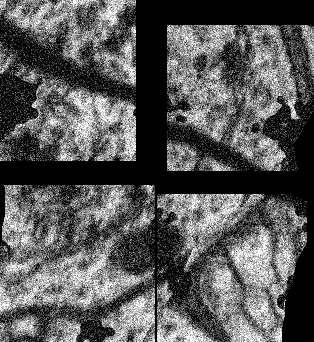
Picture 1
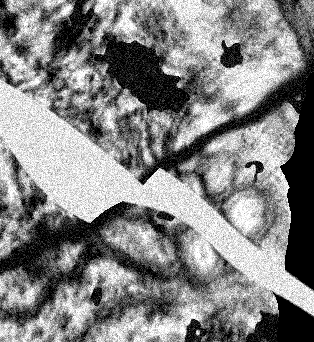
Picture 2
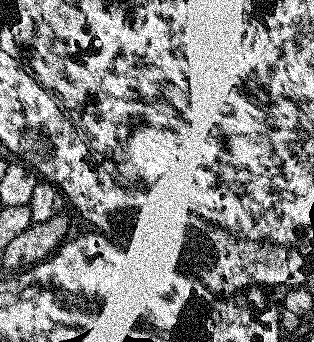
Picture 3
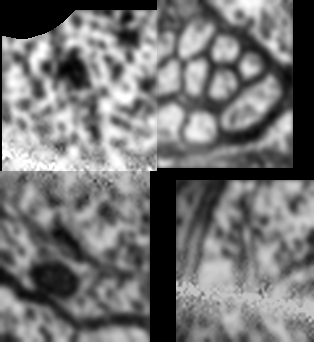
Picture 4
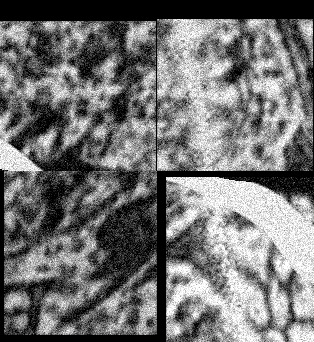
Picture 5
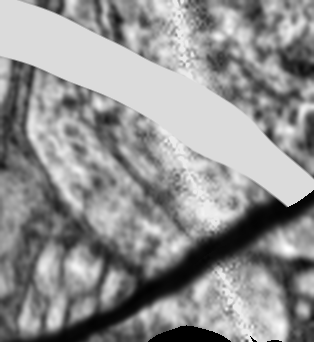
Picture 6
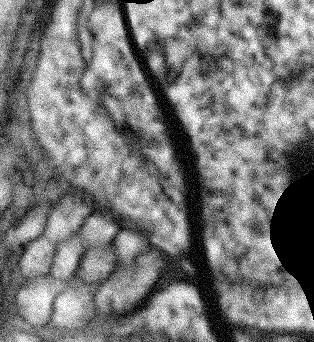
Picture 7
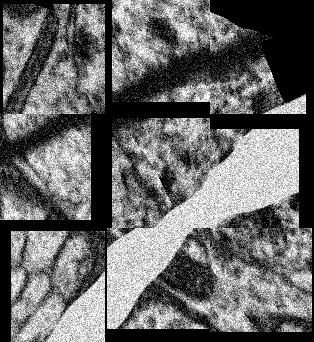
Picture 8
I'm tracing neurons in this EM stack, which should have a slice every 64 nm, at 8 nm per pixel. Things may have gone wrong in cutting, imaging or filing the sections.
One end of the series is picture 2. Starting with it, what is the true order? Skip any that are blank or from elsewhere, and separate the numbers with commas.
2, 4, 7, 3, 6, 5, 1, 8

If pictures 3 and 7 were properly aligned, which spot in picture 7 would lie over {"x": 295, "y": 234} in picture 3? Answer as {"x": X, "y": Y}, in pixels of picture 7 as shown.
{"x": 278, "y": 276}

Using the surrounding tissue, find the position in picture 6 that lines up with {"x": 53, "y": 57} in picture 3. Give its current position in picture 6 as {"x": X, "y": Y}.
{"x": 134, "y": 129}

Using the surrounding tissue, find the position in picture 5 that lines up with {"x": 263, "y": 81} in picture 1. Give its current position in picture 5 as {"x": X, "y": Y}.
{"x": 268, "y": 87}

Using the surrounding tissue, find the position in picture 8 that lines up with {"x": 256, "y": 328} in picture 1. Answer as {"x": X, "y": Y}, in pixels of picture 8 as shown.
{"x": 41, "y": 301}

